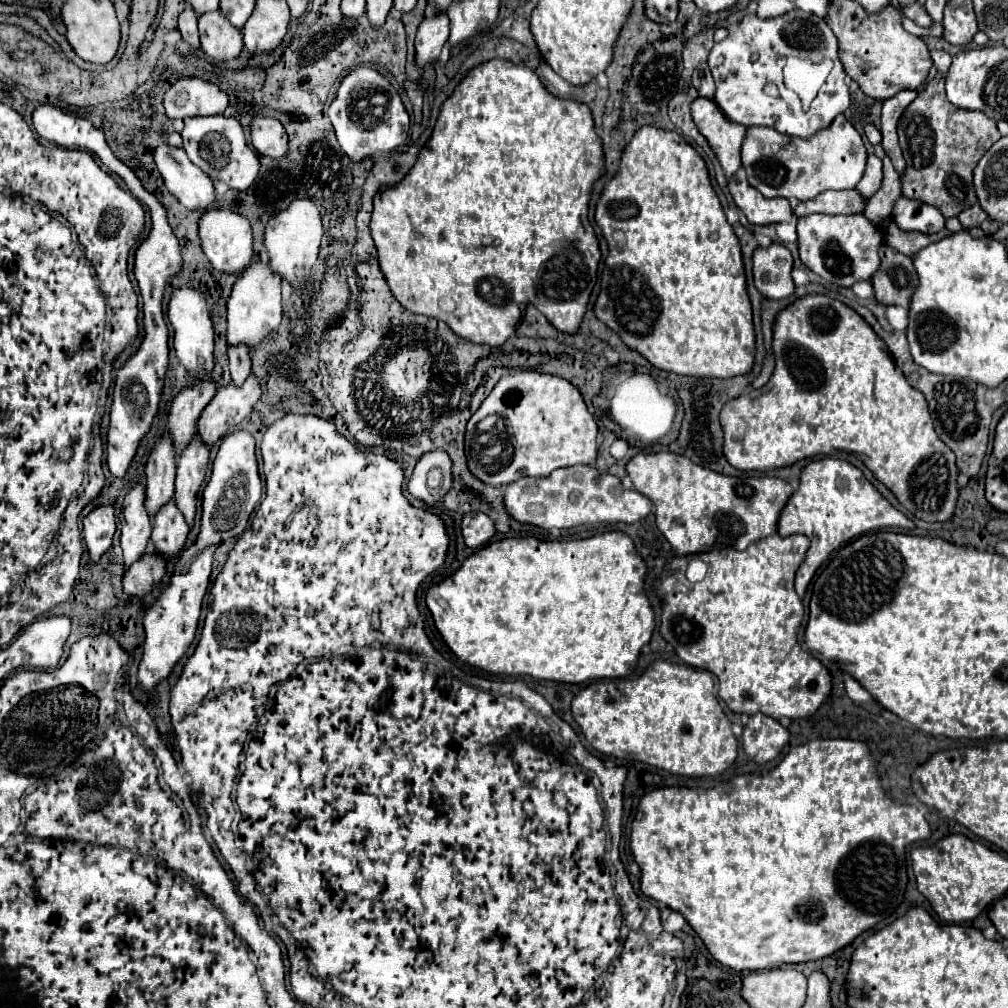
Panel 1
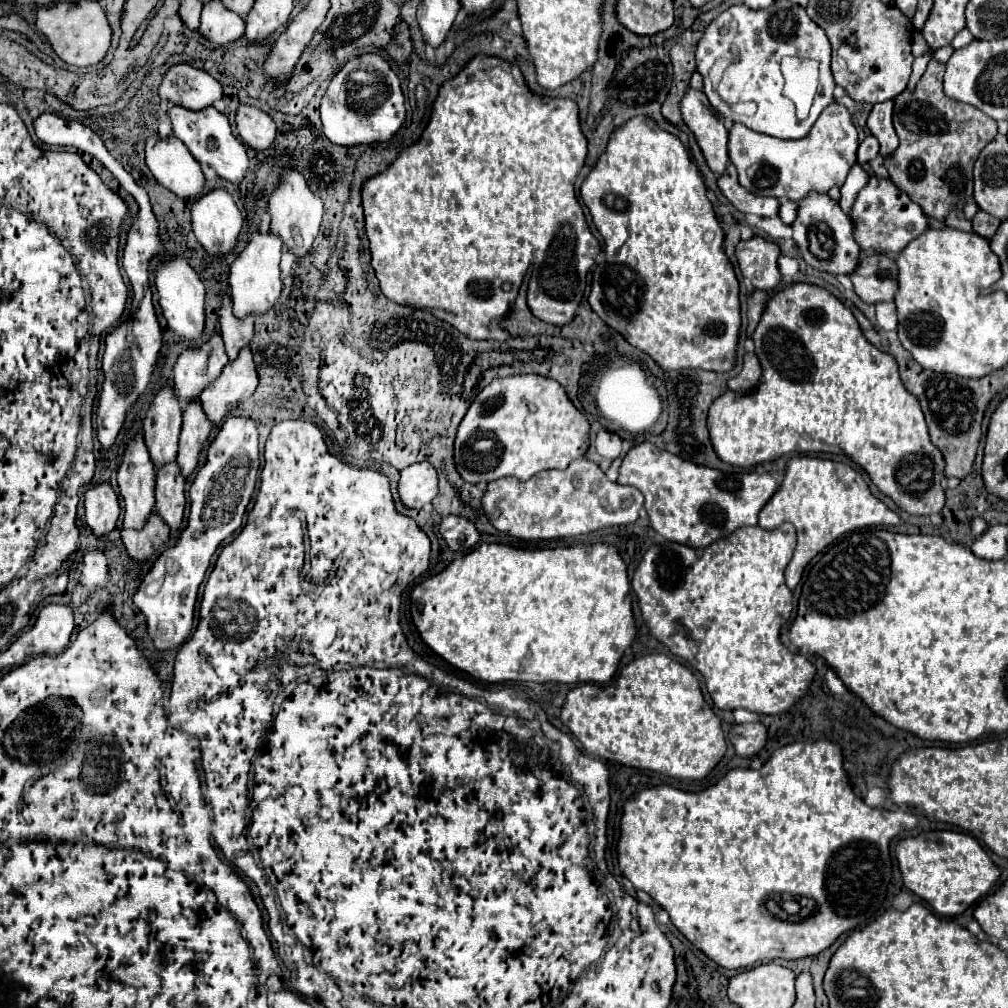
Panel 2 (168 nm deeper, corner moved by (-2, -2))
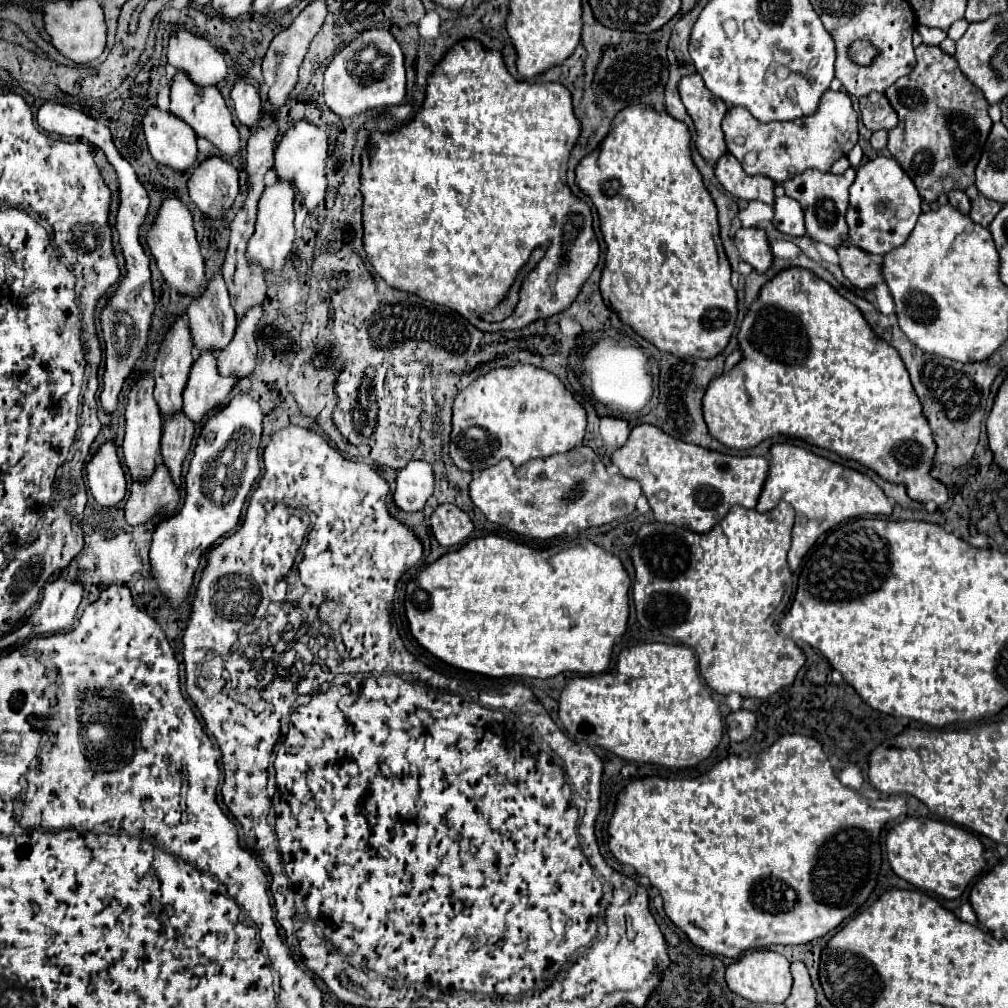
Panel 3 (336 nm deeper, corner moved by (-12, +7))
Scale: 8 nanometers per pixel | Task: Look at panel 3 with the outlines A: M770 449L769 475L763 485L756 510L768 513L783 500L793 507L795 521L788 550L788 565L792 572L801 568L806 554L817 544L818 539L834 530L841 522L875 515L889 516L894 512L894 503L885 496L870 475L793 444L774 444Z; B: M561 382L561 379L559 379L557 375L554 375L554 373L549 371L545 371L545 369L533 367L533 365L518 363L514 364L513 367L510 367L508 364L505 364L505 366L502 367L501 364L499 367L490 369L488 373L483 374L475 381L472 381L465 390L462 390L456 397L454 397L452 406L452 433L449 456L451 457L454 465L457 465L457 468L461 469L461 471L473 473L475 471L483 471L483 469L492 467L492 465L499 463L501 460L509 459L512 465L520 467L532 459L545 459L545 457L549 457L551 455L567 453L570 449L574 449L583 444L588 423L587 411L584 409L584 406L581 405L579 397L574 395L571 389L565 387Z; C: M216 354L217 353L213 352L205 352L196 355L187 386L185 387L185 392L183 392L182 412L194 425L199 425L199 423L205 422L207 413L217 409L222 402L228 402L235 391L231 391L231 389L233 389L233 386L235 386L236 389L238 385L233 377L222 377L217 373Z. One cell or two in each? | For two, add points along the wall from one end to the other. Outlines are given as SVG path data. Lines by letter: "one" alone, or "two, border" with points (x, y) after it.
A: one
B: one
C: one

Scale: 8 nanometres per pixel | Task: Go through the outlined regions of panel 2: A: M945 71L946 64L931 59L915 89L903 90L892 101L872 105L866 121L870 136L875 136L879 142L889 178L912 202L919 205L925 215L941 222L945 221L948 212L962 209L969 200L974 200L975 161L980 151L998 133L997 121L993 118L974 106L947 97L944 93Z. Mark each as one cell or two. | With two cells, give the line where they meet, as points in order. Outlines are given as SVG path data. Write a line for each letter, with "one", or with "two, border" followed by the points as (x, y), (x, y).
A: two, border (892, 101), (891, 123), (895, 130), (898, 144), (884, 157)

